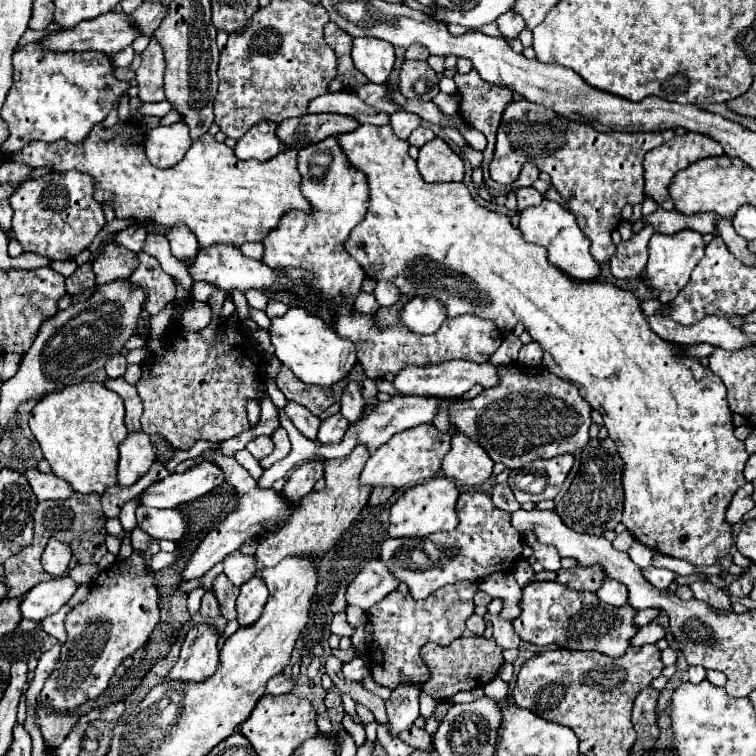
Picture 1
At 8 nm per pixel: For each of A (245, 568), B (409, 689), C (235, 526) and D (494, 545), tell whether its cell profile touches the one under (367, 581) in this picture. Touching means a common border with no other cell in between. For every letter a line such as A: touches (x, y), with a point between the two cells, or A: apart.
A: apart
B: apart
C: apart
D: touches (389, 569)

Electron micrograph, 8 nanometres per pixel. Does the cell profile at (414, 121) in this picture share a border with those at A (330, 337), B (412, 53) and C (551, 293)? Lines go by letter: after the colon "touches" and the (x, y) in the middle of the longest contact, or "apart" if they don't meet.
A: apart
B: apart
C: touches (396, 134)

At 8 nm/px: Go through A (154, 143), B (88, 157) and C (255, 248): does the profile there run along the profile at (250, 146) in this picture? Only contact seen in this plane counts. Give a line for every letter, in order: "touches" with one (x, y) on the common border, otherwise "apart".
A: apart
B: touches (254, 158)
C: apart

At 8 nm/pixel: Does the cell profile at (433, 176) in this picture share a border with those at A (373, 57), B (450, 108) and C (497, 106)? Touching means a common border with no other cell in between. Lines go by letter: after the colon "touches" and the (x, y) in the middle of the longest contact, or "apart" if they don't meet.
A: apart
B: apart
C: apart

